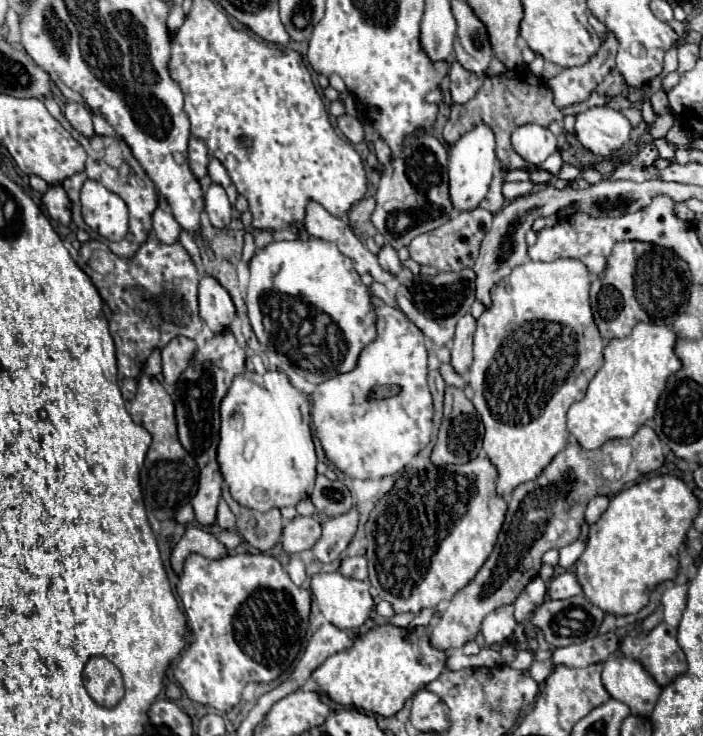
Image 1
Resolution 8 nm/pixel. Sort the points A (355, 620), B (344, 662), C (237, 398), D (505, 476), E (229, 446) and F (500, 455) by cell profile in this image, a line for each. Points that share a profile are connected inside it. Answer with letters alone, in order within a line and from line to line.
A
B
C E
D F

